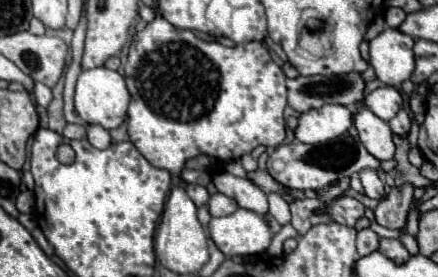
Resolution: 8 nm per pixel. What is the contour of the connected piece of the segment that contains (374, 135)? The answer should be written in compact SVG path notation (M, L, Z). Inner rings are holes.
M367 107L357 111L355 127L359 131L359 139L363 147L379 161L393 159L395 145L393 145L393 133L385 121L381 121L377 115L373 115Z

